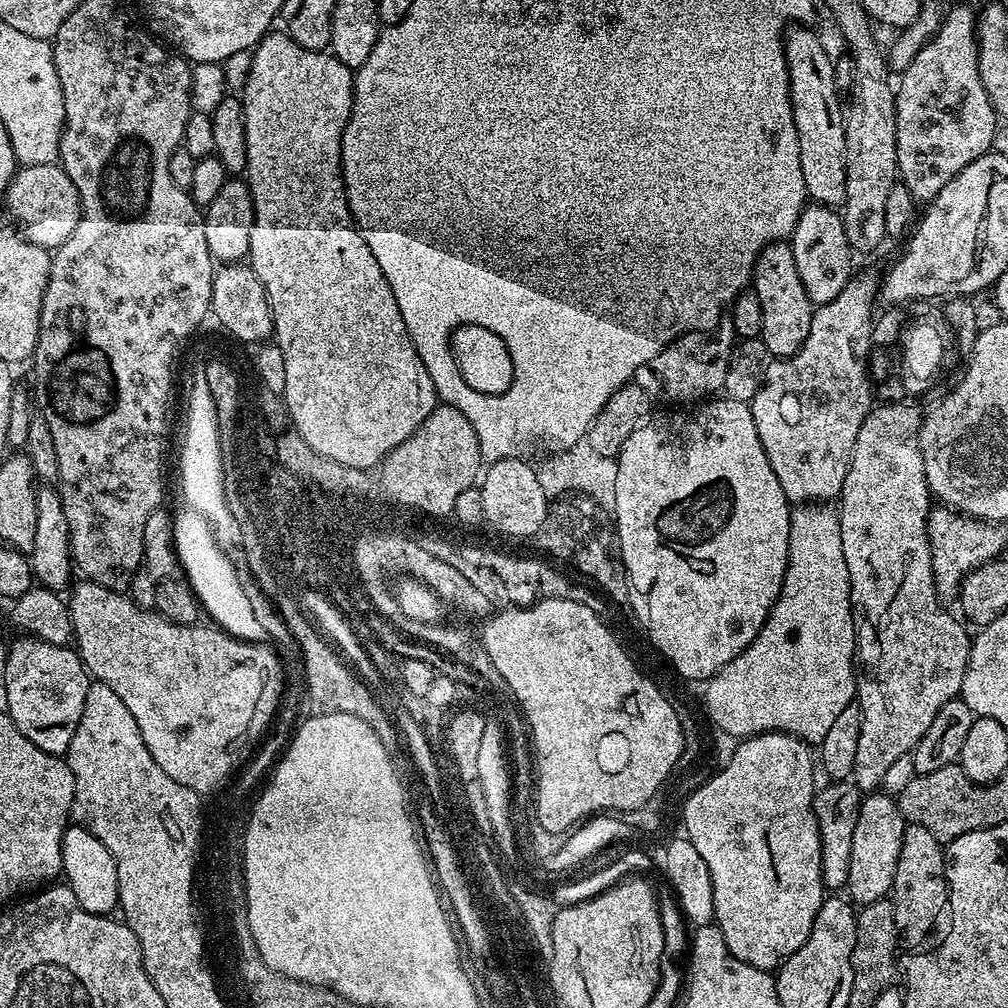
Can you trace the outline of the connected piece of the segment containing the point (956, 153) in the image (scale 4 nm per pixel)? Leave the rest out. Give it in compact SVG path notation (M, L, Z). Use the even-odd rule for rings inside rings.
M964 4L951 8L943 13L936 35L918 50L913 61L899 73L900 88L898 84L895 89L896 170L899 183L910 190L917 202L931 202L938 190L942 190L942 186L954 178L954 174L958 174L980 156L993 151L995 144L992 143L996 140L998 117L986 94L986 86L982 86L982 74L978 74L980 46L976 34L977 13L971 12Z

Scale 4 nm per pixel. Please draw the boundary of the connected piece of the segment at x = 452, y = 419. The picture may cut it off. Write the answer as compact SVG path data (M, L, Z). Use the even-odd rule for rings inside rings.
M440 404L434 411L432 411L426 418L426 422L422 422L422 426L418 430L414 430L414 434L410 434L410 438L406 438L406 442L402 442L397 446L387 458L379 465L378 483L382 486L386 486L388 491L395 493L400 500L408 501L416 507L417 513L423 514L424 512L428 516L434 516L434 518L440 518L443 516L449 508L454 508L454 502L458 499L458 494L462 494L462 490L473 487L477 483L478 477L482 472L482 457L480 455L480 443L478 442L478 434L474 434L474 426L470 426L470 421L466 419L466 414L462 414L462 410L454 410L454 406L449 404Z

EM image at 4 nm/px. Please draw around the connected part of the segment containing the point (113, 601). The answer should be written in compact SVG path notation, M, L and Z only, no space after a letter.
M81 579L79 583L71 585L72 600L70 596L67 606L72 619L74 648L79 652L84 667L99 683L110 686L110 690L114 690L114 694L118 694L118 698L122 698L122 702L126 702L126 710L130 710L130 714L134 714L134 722L138 722L138 730L142 734L142 742L146 742L146 750L150 750L154 762L158 762L158 766L162 766L162 770L166 770L166 774L170 774L170 778L174 778L174 782L194 790L196 793L215 793L220 778L226 774L235 773L241 767L242 761L249 755L248 747L252 743L255 745L265 735L266 729L273 723L274 717L277 715L278 705L282 699L282 689L286 684L283 674L280 673L279 658L271 652L271 650L273 651L271 647L263 648L265 646L263 643L237 640L235 636L228 635L219 627L204 628L203 623L175 624L155 610L140 609L123 591L95 584L92 580Z

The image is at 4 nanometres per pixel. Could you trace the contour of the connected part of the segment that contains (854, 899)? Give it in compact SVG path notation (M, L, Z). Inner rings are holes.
M877 790L861 799L860 813L851 843L849 878L846 885L847 899L853 905L873 904L891 893L905 827L906 821L900 813L900 805L893 797Z

